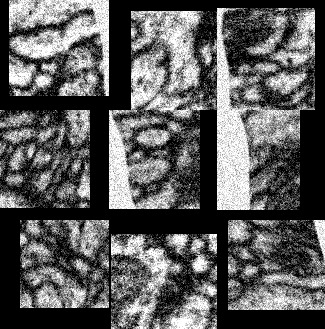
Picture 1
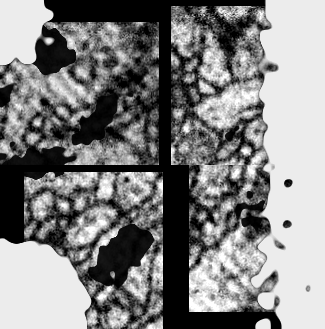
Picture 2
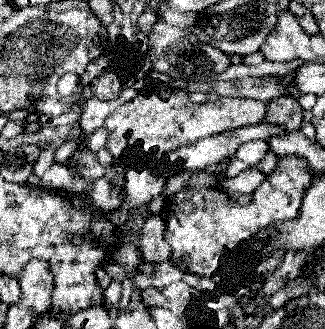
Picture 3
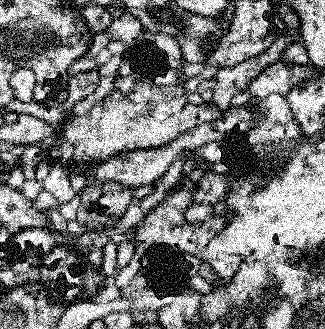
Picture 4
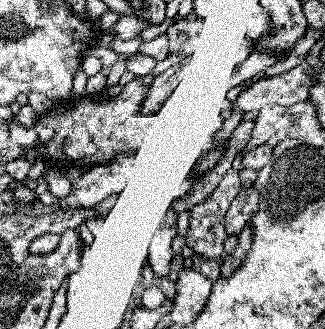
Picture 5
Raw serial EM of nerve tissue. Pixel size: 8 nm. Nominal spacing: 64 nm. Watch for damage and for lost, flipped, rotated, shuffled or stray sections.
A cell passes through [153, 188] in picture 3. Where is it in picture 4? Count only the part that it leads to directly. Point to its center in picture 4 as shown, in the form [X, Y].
[115, 200]

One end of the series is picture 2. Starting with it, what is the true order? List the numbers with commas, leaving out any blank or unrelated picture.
2, 5, 4, 1, 3

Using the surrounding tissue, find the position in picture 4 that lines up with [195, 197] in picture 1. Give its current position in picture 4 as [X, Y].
[262, 210]

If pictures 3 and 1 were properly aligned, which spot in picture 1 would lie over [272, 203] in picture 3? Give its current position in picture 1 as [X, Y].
[183, 188]

